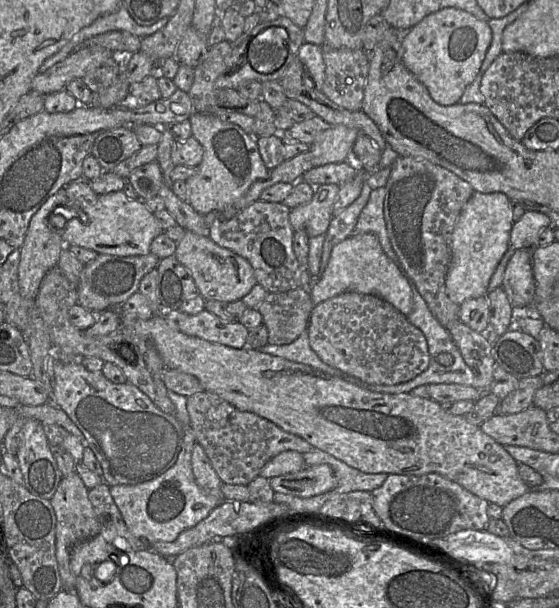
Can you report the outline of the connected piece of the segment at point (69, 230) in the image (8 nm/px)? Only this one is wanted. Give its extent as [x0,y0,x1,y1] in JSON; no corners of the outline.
[52,191,164,257]

